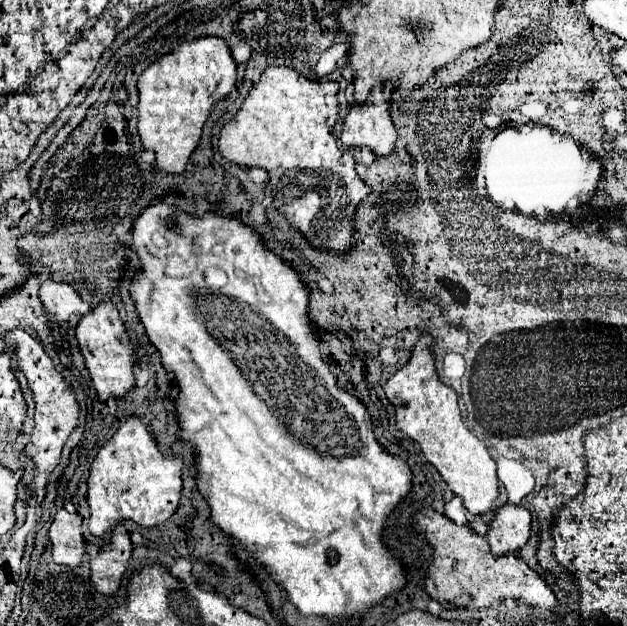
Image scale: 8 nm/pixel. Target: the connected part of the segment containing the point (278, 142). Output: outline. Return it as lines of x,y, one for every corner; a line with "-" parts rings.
268,66
260,80
252,86
244,98
242,108
220,130
220,152
228,160
240,166
258,166
270,174
270,190
274,194
274,206
298,228
316,248
330,248
344,252
352,246
352,218
360,200
370,194
370,188
358,178
354,170
354,156
340,148
334,136
334,122
338,118
338,82
336,80
310,80
300,76
298,70
288,66

